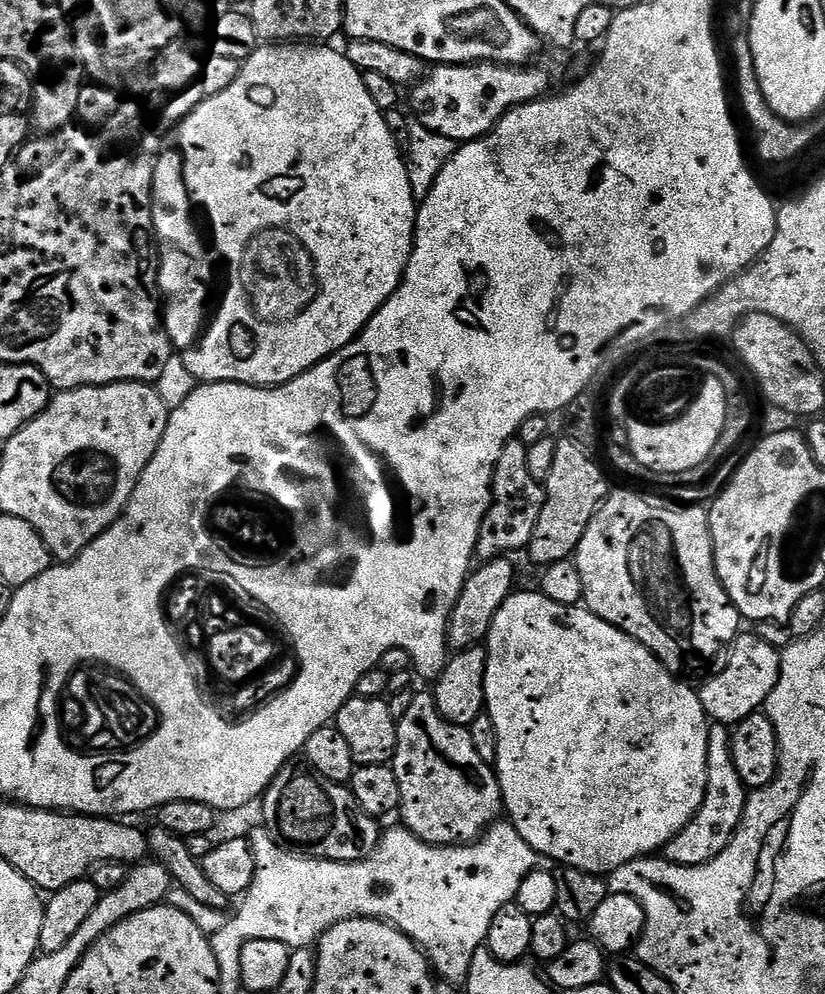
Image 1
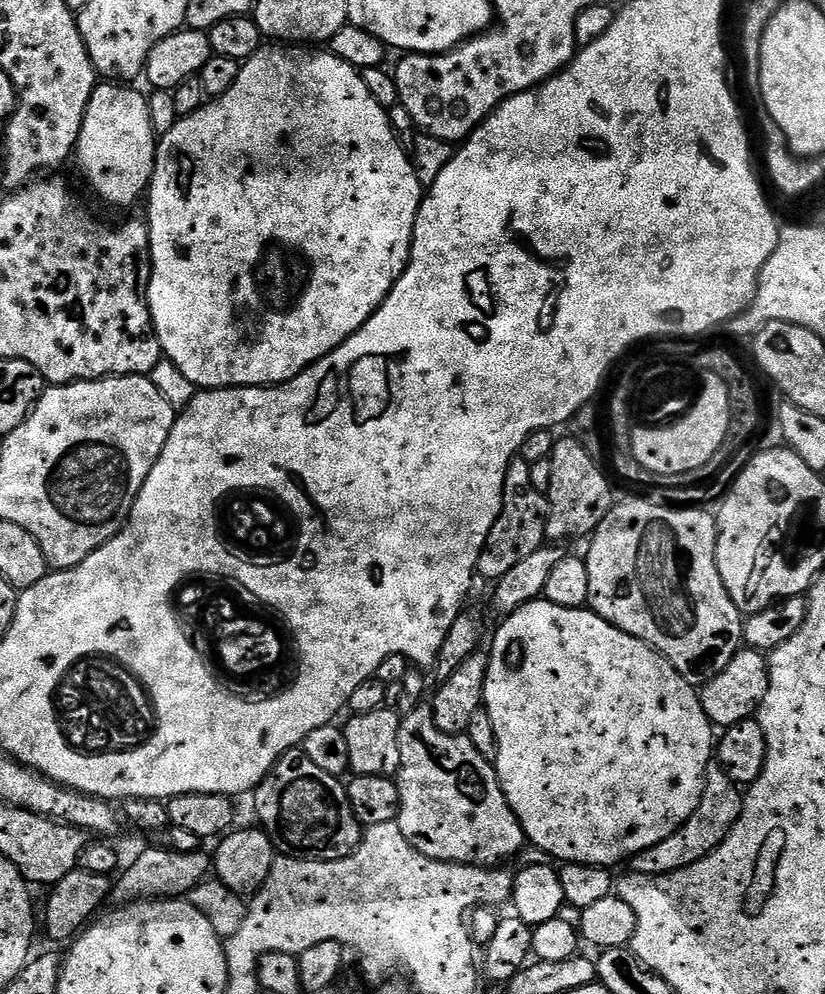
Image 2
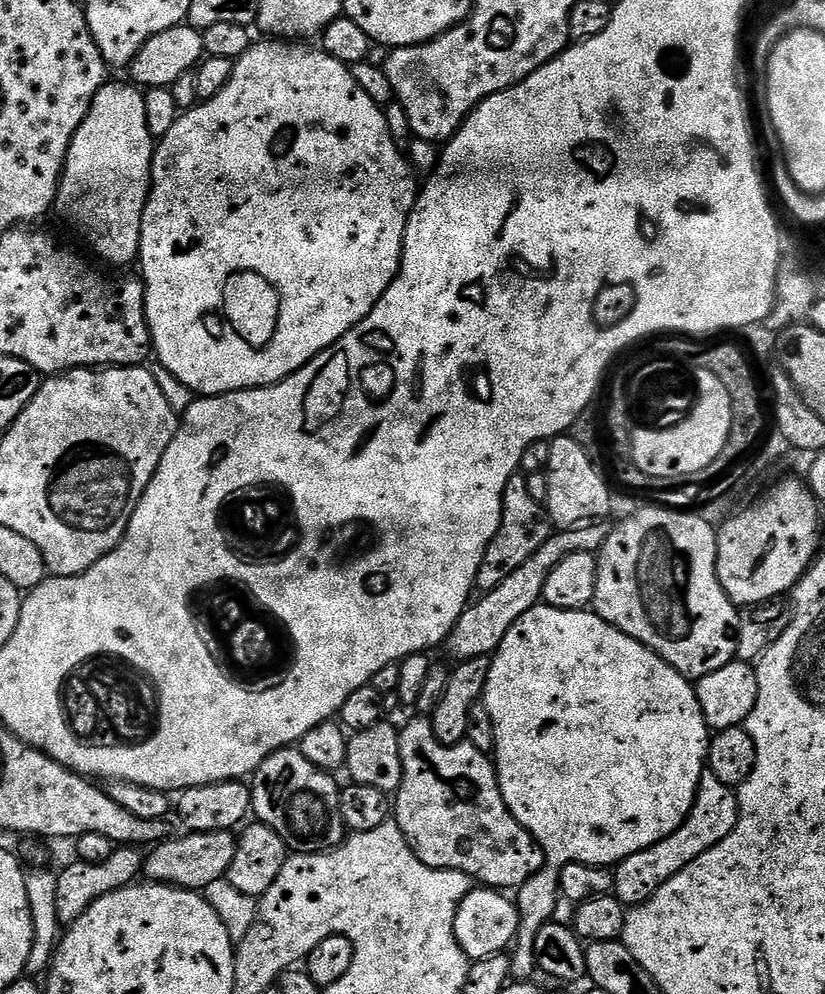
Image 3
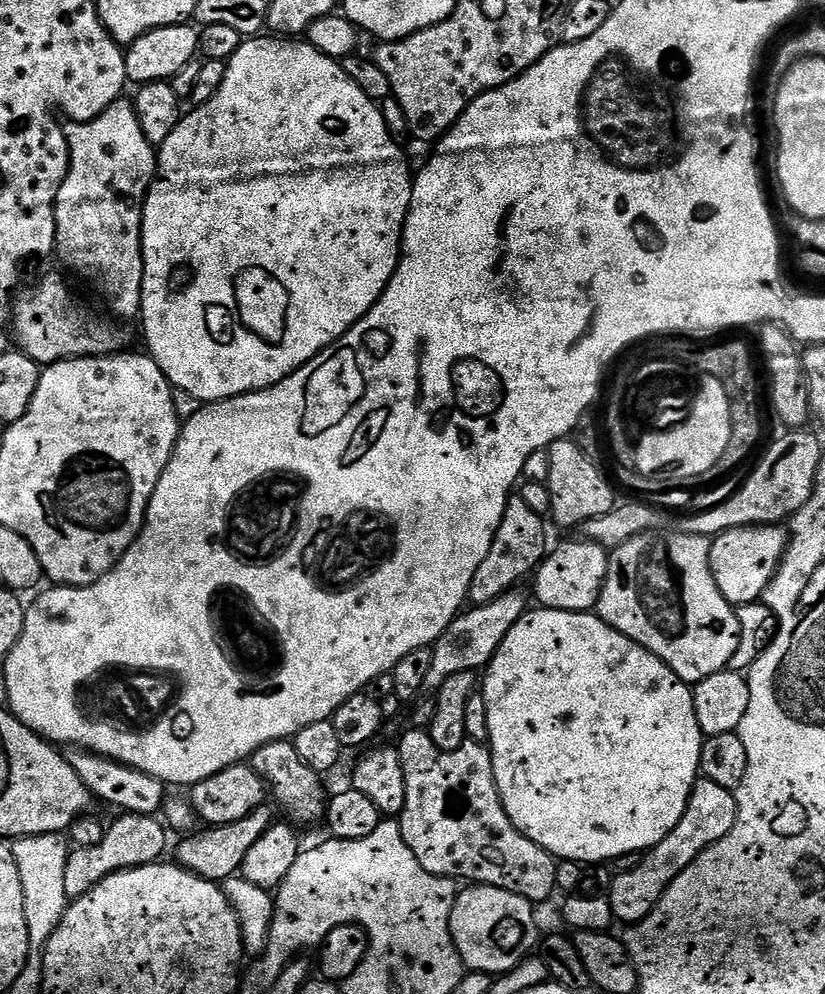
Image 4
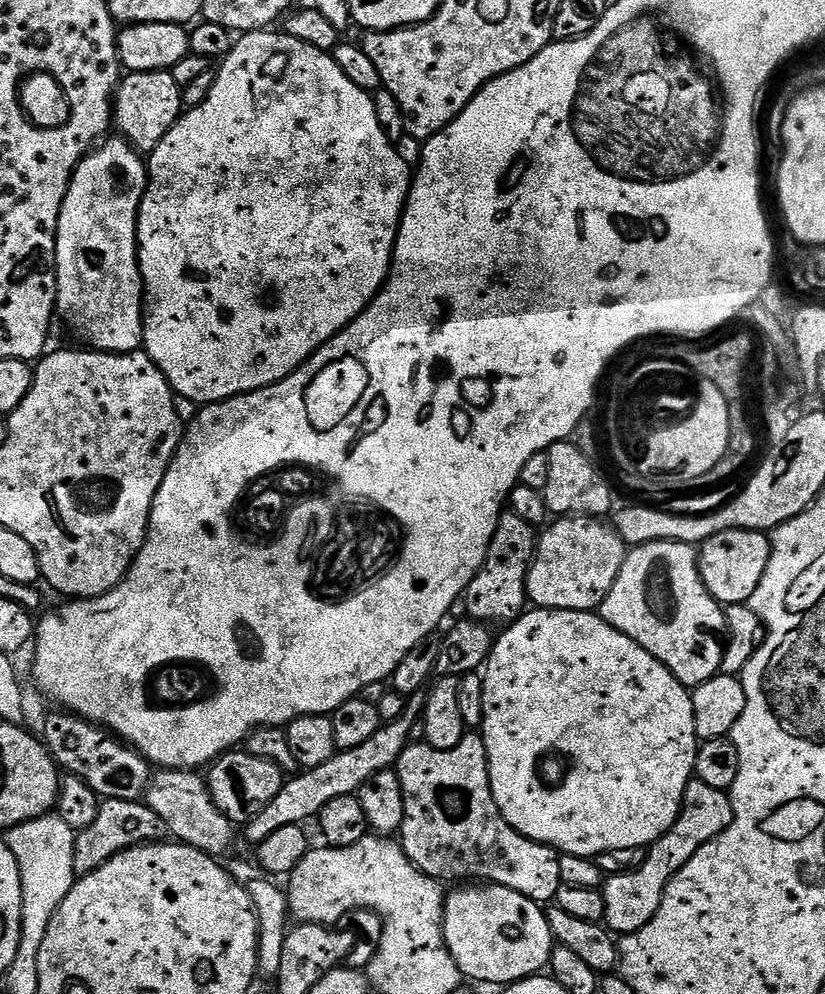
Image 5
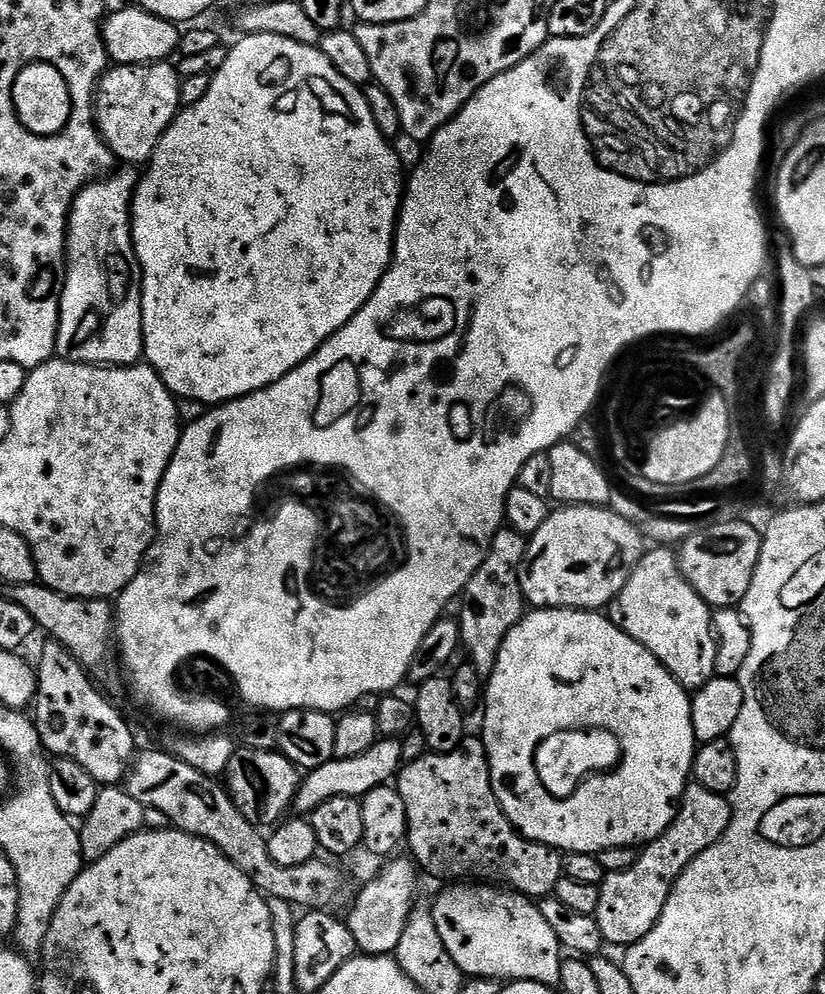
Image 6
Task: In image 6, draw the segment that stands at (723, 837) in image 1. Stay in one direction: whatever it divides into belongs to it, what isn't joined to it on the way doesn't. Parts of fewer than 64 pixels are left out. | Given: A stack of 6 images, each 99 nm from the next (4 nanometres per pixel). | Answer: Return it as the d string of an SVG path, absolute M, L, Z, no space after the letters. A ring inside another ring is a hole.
M689 783L676 809L672 824L656 840L643 849L644 852L629 868L621 872L609 871L600 885L596 921L602 930L605 945L637 944L658 922L662 910L672 893L676 880L684 873L684 868L702 850L709 848L730 826L732 806L728 796L719 796L702 785Z

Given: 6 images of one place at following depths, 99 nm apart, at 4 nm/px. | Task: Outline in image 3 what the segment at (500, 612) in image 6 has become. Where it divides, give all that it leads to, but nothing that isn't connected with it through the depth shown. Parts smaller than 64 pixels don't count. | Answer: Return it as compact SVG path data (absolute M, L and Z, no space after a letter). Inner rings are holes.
M527 475L512 476L510 482L506 482L498 534L494 534L490 546L486 546L486 554L478 566L476 588L481 593L494 590L494 586L499 586L505 578L510 578L510 574L514 574L522 562L538 554L538 546L542 546L542 542L546 542L553 531L545 505L534 502L534 497L530 494Z

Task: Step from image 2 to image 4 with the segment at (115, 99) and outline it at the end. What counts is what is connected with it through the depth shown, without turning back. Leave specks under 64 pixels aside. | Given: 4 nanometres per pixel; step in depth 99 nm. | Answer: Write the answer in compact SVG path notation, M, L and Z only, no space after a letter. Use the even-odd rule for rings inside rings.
M131 99L114 101L98 118L85 124L73 123L67 129L70 167L56 199L55 251L76 272L100 287L112 303L113 317L121 321L136 320L142 302L142 278L144 277L144 251L140 241L140 229L144 226L144 200L148 188L156 179L157 149L142 134L136 105Z

